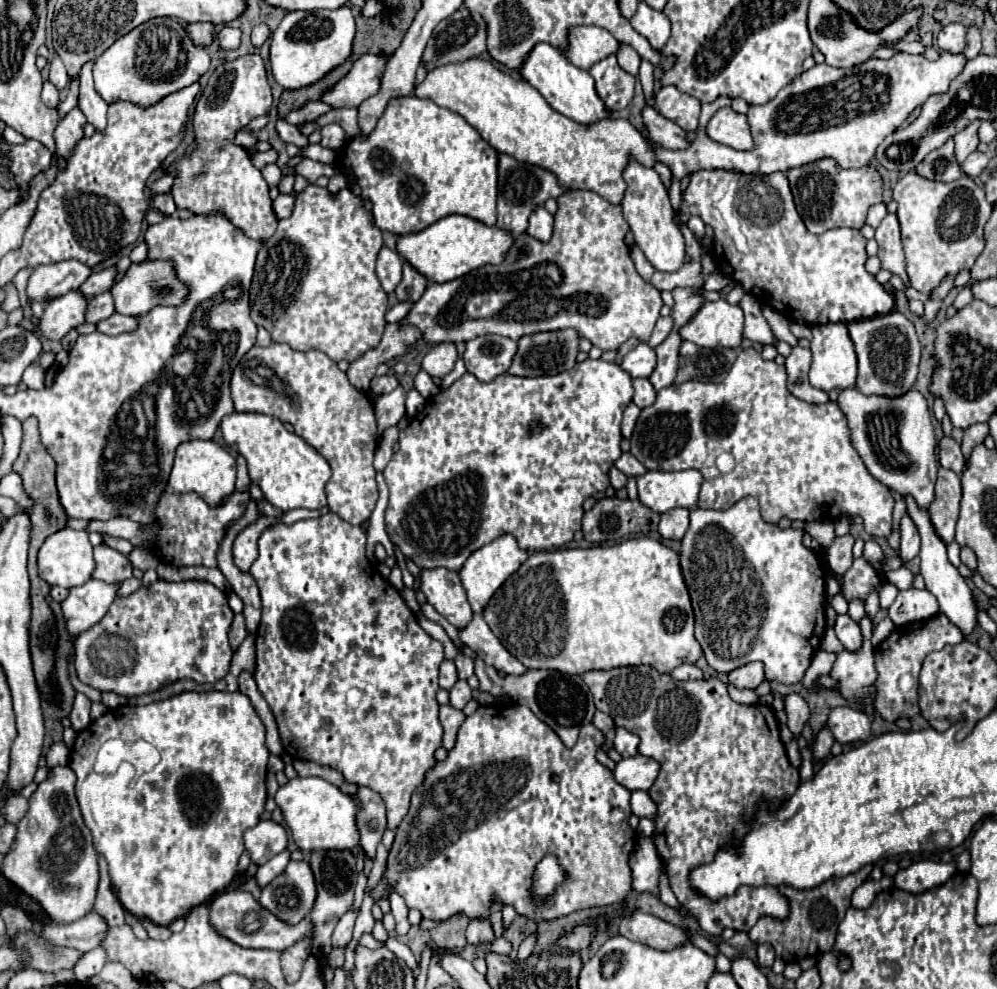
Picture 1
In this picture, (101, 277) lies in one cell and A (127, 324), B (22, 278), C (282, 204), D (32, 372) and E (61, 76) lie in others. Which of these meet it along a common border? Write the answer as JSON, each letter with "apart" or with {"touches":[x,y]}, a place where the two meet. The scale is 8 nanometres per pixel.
{"A":"apart","B":"apart","C":"apart","D":"apart","E":"apart"}

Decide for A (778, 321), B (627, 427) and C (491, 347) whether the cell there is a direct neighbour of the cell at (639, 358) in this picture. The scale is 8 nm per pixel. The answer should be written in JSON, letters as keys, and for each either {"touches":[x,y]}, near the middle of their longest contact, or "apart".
{"A":"apart","B":"apart","C":"apart"}

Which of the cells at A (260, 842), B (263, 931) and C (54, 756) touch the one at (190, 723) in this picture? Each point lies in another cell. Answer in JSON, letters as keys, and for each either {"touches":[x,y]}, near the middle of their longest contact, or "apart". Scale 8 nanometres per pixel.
{"A":{"touches":[244,834]},"B":{"touches":[219,893]},"C":{"touches":[68,756]}}

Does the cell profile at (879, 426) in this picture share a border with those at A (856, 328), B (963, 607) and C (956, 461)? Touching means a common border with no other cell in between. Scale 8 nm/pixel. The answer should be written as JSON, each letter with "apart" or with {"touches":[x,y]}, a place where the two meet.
{"A":{"touches":[882,394]},"B":{"touches":[916,501]},"C":{"touches":[937,455]}}

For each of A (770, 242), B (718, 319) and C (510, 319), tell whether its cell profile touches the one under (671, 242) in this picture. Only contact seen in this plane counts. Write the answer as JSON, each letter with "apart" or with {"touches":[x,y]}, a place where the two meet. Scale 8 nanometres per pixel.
{"A":{"touches":[673,219]},"B":"apart","C":{"touches":[624,217]}}

